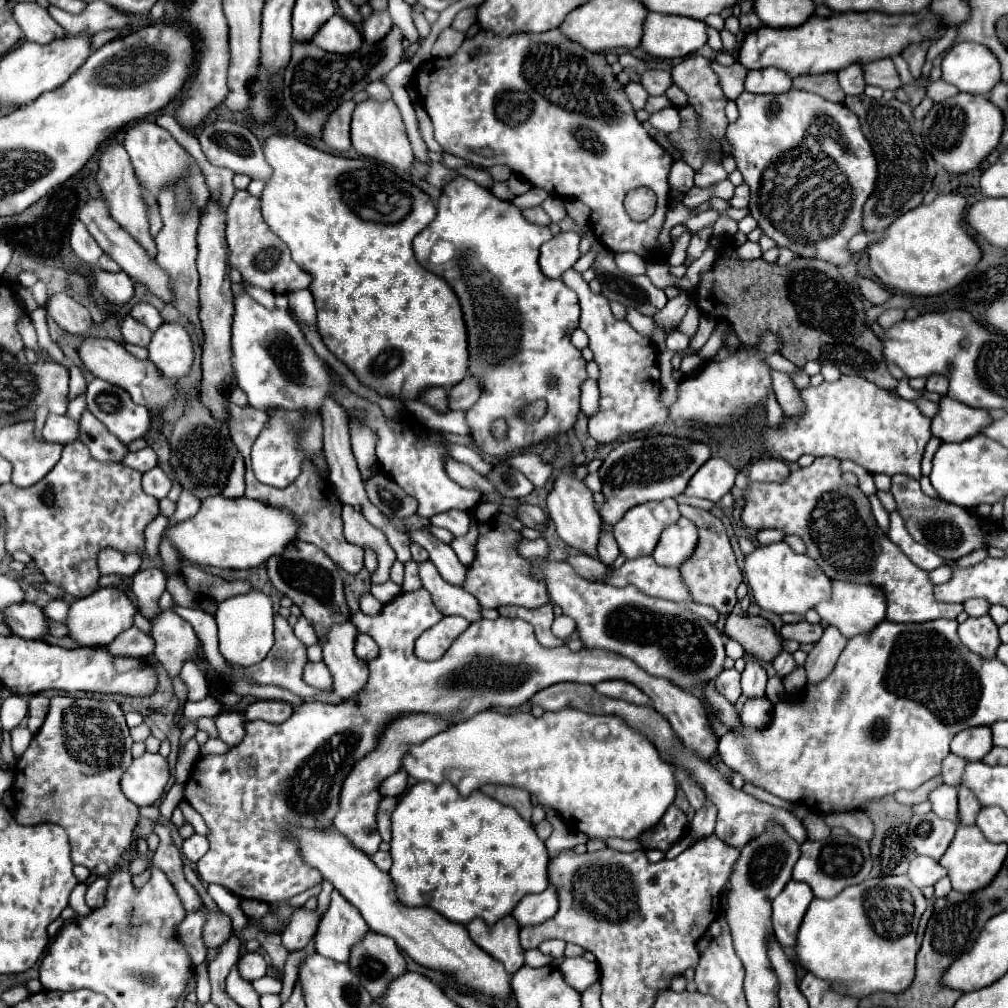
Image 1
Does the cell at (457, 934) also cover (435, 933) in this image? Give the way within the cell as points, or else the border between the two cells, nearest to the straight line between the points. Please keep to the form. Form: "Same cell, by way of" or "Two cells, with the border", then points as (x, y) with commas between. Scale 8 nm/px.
Same cell, by way of (446, 928)

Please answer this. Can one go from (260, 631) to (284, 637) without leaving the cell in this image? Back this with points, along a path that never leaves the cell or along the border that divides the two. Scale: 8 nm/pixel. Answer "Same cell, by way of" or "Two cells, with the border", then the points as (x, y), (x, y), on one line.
Two cells, with the border (231, 665), (249, 668), (255, 666), (256, 664), (259, 664), (260, 662), (263, 662), (263, 659), (267, 658), (269, 651), (275, 646), (274, 614)

